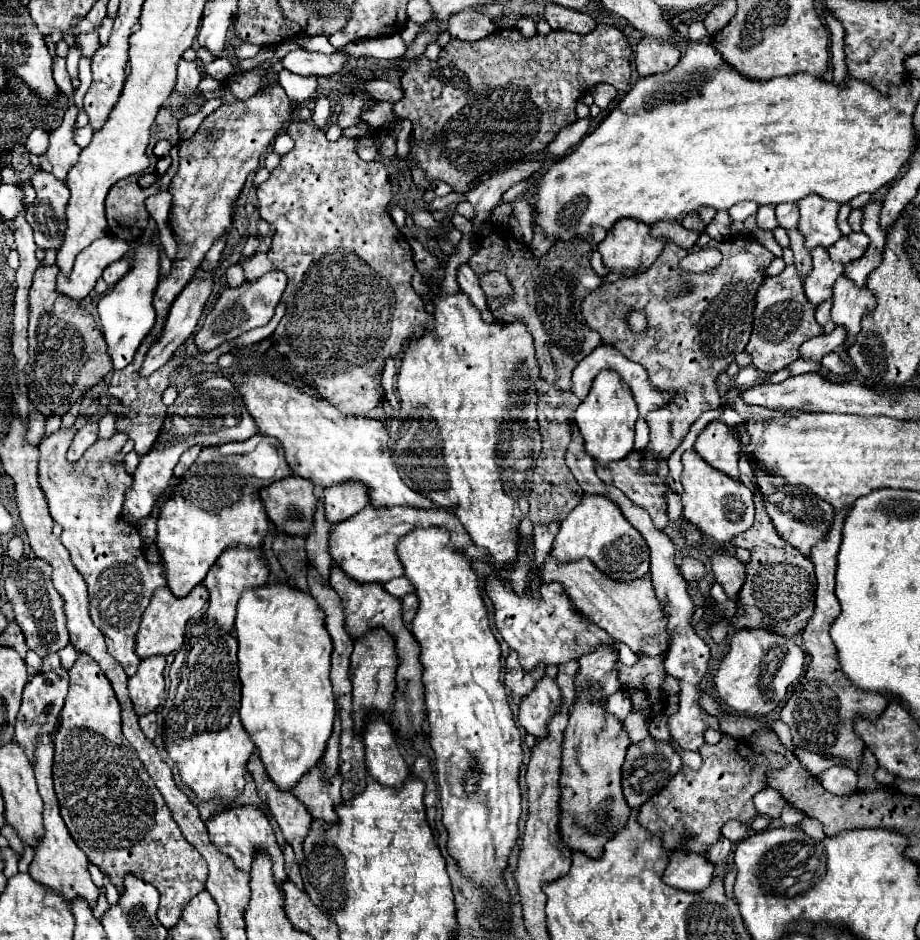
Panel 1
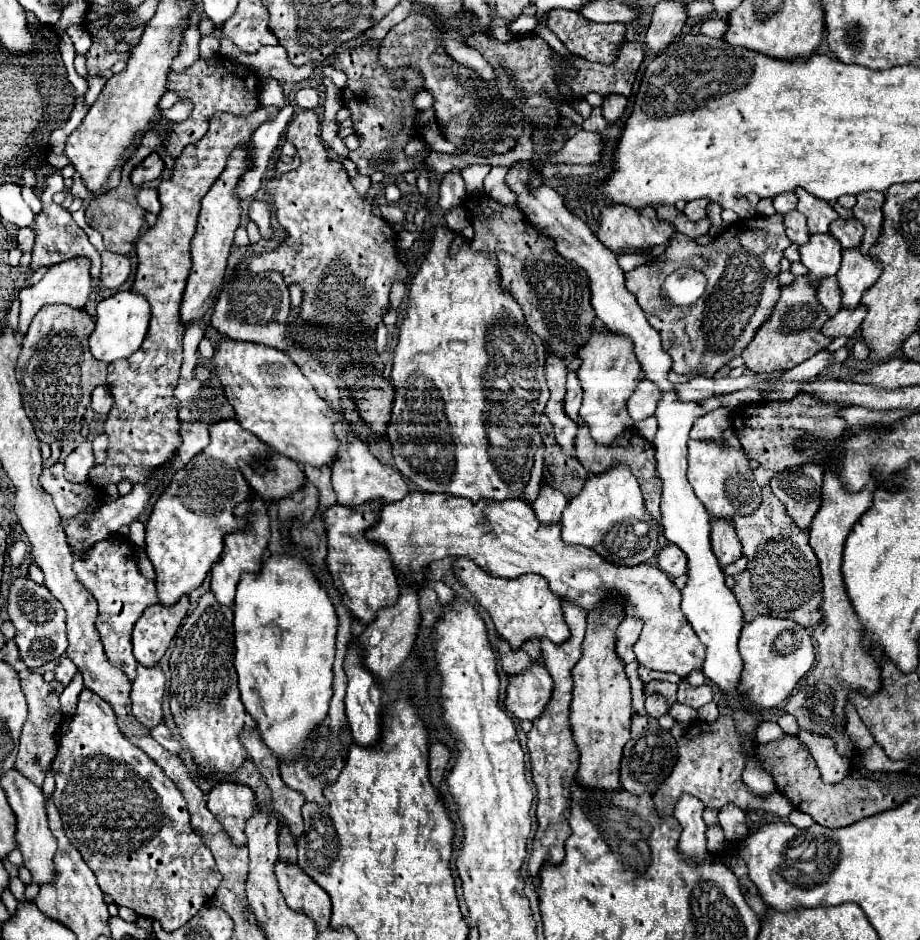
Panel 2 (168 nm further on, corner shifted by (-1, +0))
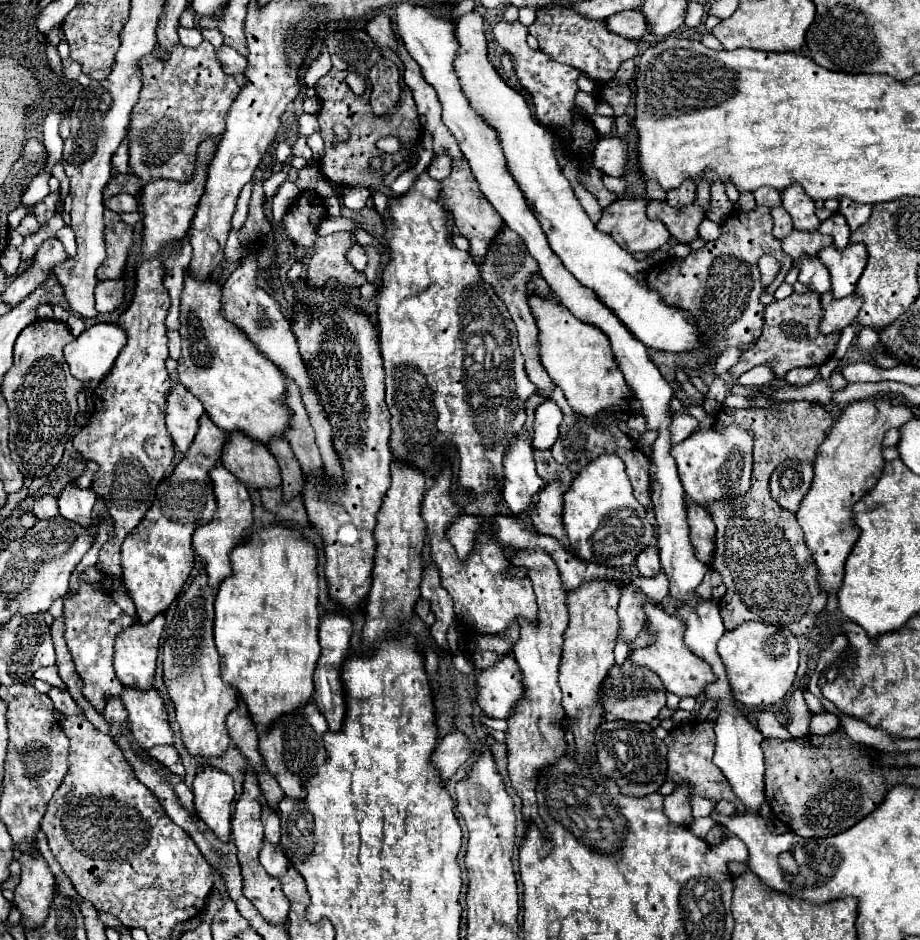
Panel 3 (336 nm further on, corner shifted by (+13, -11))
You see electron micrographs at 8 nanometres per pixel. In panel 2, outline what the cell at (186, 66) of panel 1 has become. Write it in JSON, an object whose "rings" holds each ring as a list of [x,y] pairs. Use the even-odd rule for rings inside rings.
{"rings":[[[191,25],[191,29],[187,31],[187,37],[183,37],[183,45],[179,47],[179,57],[171,65],[175,73],[183,73],[195,61],[199,61],[199,39],[201,35],[199,35],[197,25]]]}

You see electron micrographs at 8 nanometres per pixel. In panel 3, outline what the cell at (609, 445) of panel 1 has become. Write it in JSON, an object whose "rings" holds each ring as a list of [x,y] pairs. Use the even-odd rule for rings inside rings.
{"rings":[[[527,296],[539,330],[539,360],[551,380],[563,388],[569,406],[581,416],[597,416],[609,406],[625,406],[629,388],[623,372],[613,364],[607,336],[593,324],[575,318],[563,304],[541,296]]]}

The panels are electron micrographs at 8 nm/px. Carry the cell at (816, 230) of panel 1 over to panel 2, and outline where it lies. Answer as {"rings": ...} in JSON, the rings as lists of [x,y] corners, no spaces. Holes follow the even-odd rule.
{"rings":[[[797,189],[795,195],[799,197],[797,209],[807,217],[807,229],[811,235],[815,233],[829,233],[829,225],[839,217],[829,203],[813,197],[805,189]]]}

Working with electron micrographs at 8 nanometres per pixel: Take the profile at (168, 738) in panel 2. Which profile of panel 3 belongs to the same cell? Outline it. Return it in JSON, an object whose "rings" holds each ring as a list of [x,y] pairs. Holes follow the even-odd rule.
{"rings":[[[161,746],[161,748],[151,748],[147,750],[153,758],[157,758],[161,764],[165,764],[173,774],[177,774],[179,778],[185,778],[185,768],[181,764],[181,756],[177,754],[177,750],[173,746]]]}

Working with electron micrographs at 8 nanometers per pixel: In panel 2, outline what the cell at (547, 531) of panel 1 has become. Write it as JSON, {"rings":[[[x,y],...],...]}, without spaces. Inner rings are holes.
{"rings":[[[541,485],[539,497],[533,501],[535,517],[541,525],[559,523],[563,509],[567,507],[567,499],[561,493],[555,493],[555,489],[547,489],[547,485]]]}

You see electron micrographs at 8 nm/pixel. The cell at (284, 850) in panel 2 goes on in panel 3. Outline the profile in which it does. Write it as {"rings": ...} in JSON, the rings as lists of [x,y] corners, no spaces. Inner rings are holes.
{"rings":[[[269,806],[263,808],[263,826],[265,826],[265,840],[279,844],[279,814]]]}

